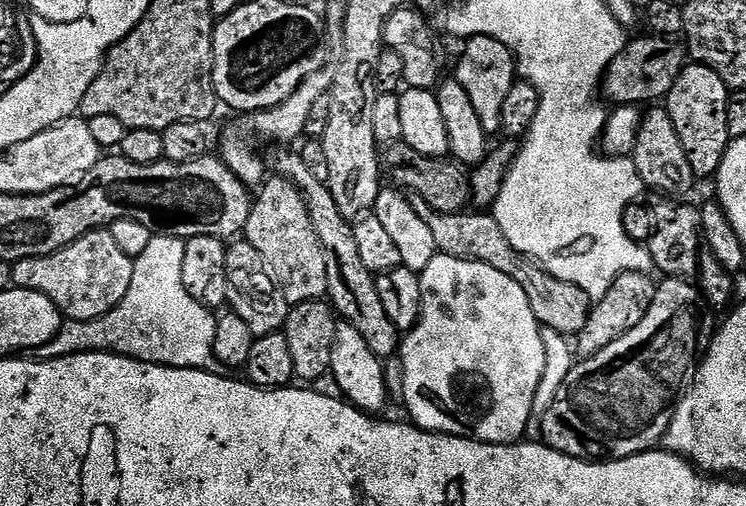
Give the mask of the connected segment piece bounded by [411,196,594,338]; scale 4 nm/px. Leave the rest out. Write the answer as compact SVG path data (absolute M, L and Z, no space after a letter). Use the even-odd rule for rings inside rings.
M412 196L411 202L417 214L428 222L430 230L434 233L436 247L443 255L457 256L463 260L477 260L486 266L494 266L494 270L502 270L502 274L514 278L514 282L518 282L518 286L522 286L522 290L526 290L526 298L530 298L530 310L534 310L537 322L544 328L558 331L561 336L565 338L575 337L584 329L588 321L588 316L591 315L594 307L593 297L588 297L591 296L589 289L579 288L570 282L560 280L557 276L551 276L543 264L533 259L531 255L525 254L517 245L512 243L509 236L502 234L495 215L488 213L487 216L487 214L484 213L487 211L484 210L476 210L480 212L465 210L455 212L454 214L442 214L441 212L433 212L430 205L417 196Z

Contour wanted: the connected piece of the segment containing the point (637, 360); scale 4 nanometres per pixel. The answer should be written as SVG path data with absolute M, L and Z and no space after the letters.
M688 278L661 279L646 318L642 318L634 330L622 334L618 342L610 342L606 350L573 363L556 391L554 404L542 415L543 443L579 460L603 462L625 460L627 456L651 452L665 439L677 404L697 370L698 353L701 351L700 311L706 307L706 299L703 291L699 287L696 289L690 281Z

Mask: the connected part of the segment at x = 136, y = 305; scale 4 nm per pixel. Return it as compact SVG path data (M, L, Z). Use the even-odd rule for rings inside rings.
M153 235L152 244L135 257L134 278L126 298L110 314L97 320L68 320L61 323L58 343L39 349L42 360L56 360L75 352L114 352L147 364L164 364L167 368L217 367L214 340L217 317L204 308L186 290L182 282L184 240L179 236Z

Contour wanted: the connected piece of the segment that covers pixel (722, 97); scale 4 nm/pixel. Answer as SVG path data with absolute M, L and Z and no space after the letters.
M688 62L666 97L666 107L674 122L674 130L678 130L678 138L682 138L686 158L690 158L690 166L697 178L715 177L728 149L730 137L726 126L726 110L729 95L728 85L710 66Z

